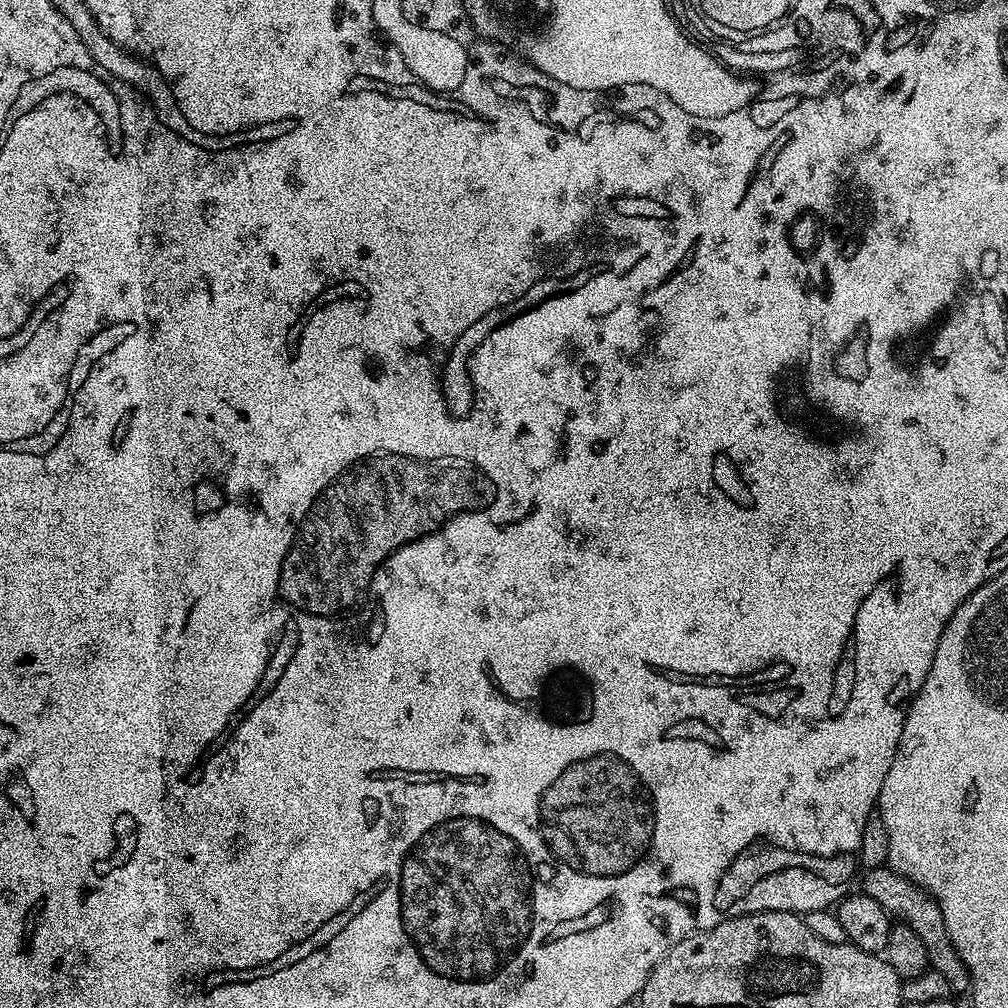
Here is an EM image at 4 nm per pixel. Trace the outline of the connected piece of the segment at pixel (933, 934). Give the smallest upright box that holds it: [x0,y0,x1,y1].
[862,866,970,993]

